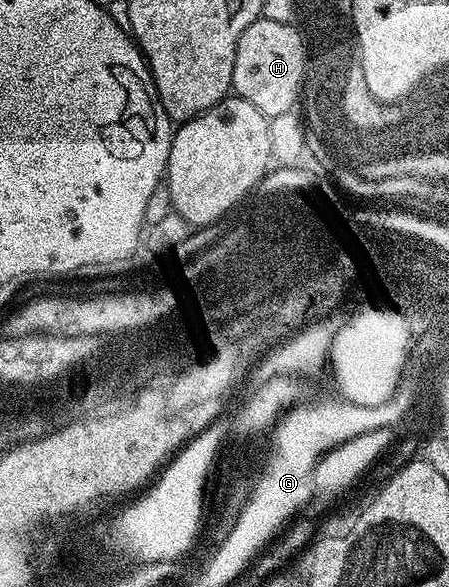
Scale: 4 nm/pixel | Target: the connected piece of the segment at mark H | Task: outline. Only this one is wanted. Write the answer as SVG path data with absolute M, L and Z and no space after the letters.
M262 17L253 21L237 41L231 86L238 98L249 101L268 120L286 111L295 111L304 90L308 48L302 30L291 23Z

